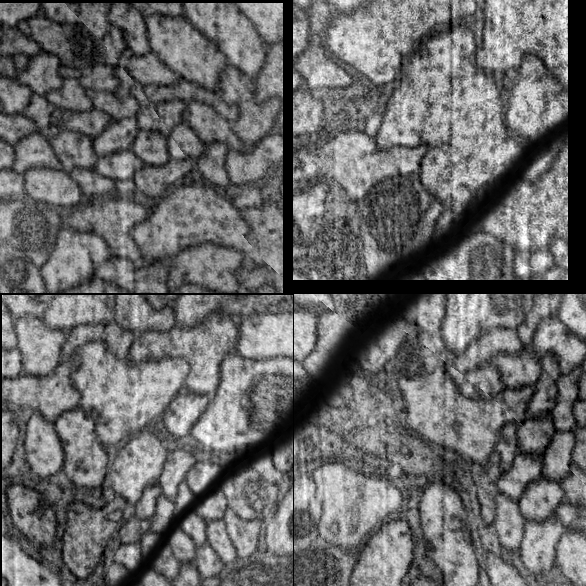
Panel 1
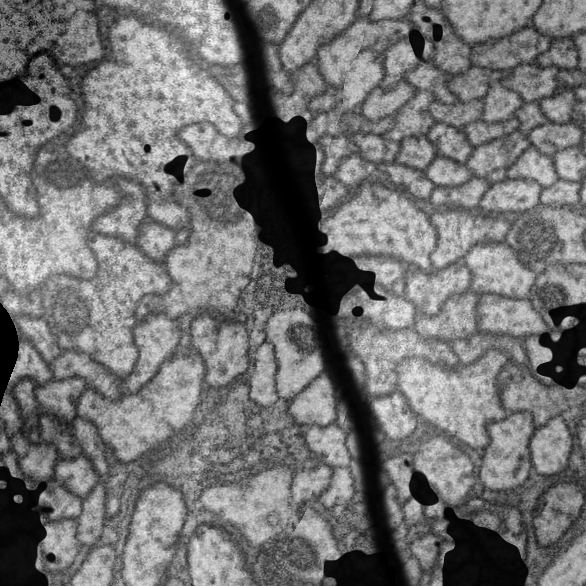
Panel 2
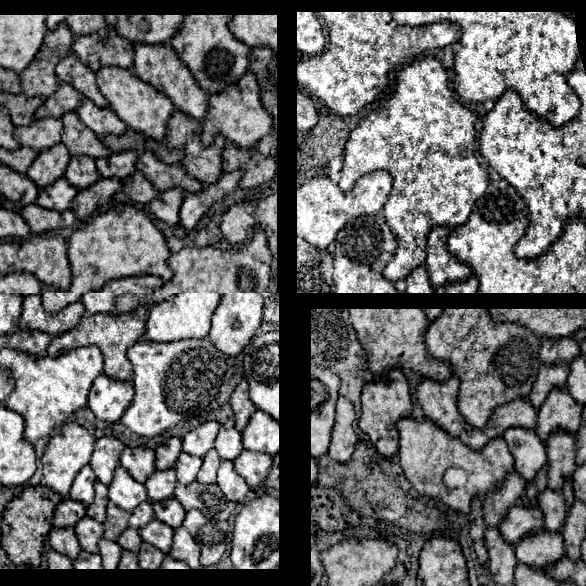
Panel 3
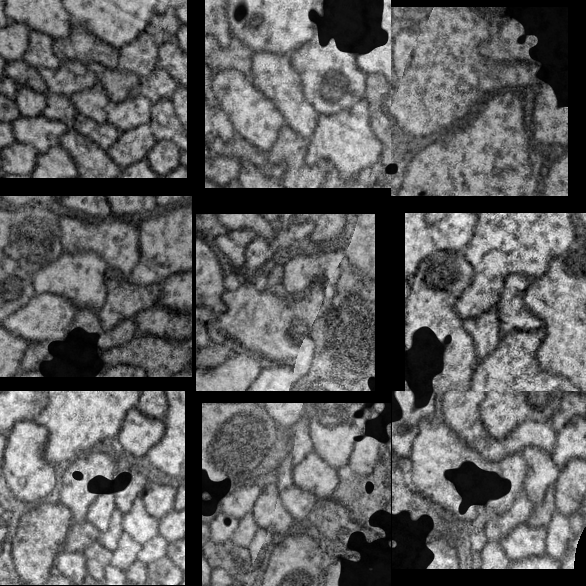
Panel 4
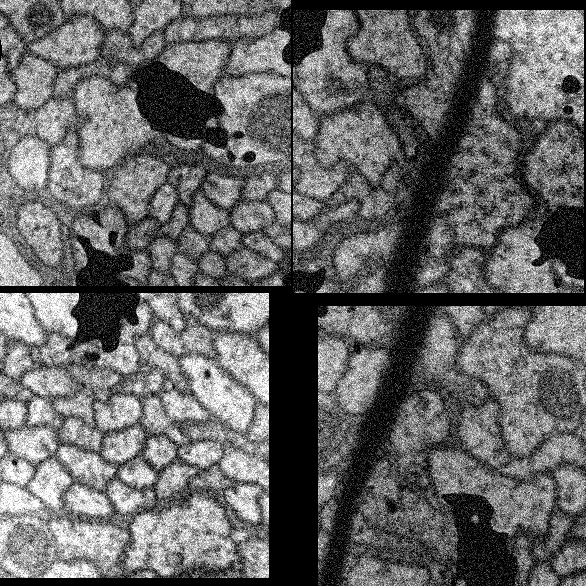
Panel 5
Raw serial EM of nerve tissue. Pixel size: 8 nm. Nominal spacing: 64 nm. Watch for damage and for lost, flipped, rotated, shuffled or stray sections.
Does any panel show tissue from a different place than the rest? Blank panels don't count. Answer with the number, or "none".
none

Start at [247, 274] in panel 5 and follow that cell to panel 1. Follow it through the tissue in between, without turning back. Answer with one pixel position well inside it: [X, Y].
[195, 526]

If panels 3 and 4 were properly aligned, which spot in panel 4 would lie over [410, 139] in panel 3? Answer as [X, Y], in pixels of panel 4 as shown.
[474, 167]

